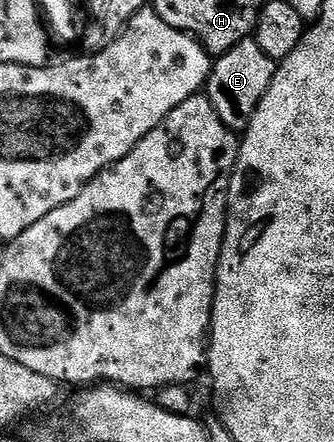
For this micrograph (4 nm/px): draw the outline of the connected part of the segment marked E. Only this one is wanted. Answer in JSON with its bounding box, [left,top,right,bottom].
[206,38,277,133]

